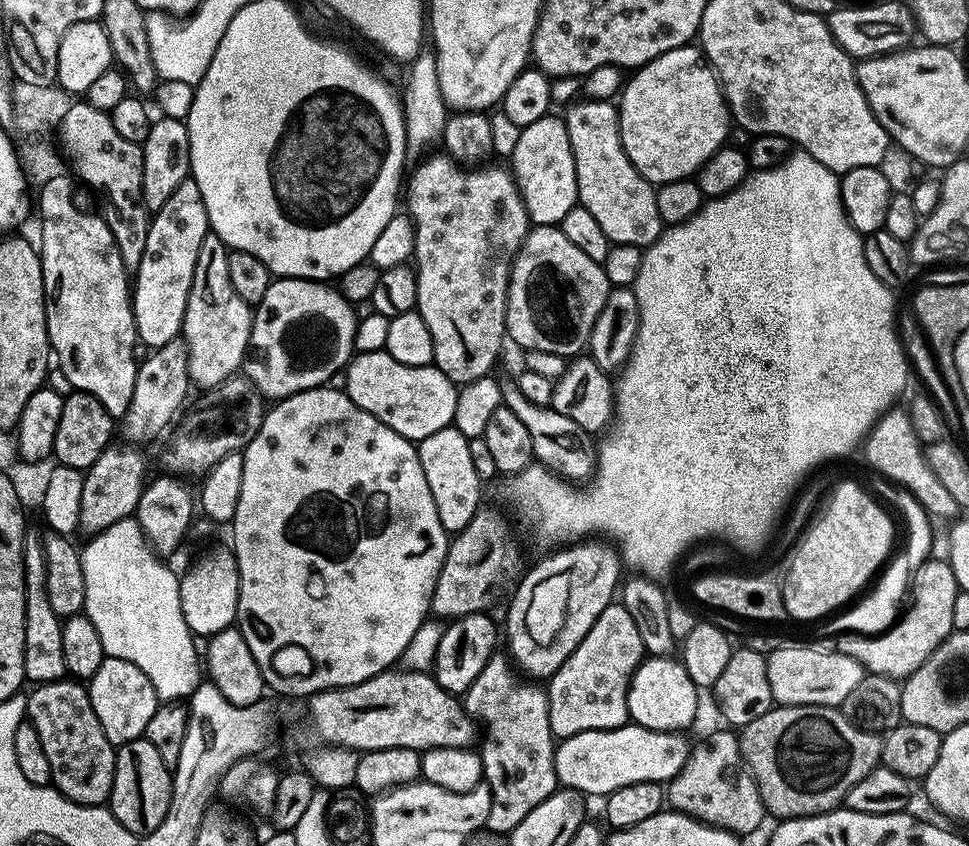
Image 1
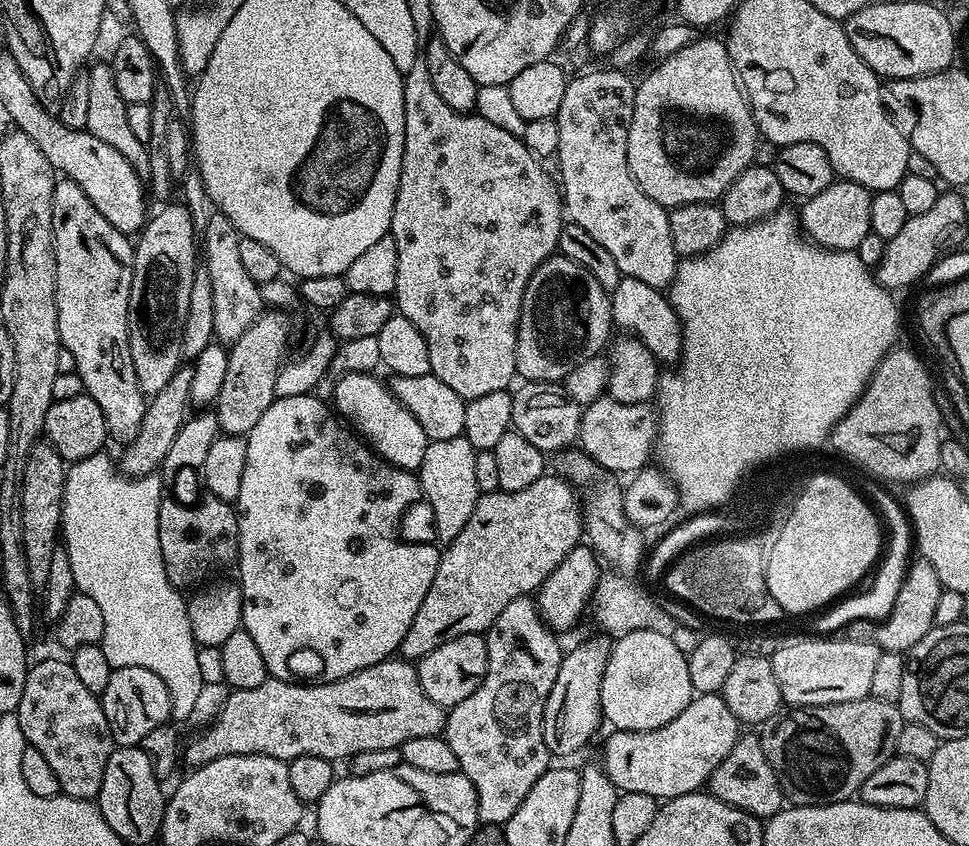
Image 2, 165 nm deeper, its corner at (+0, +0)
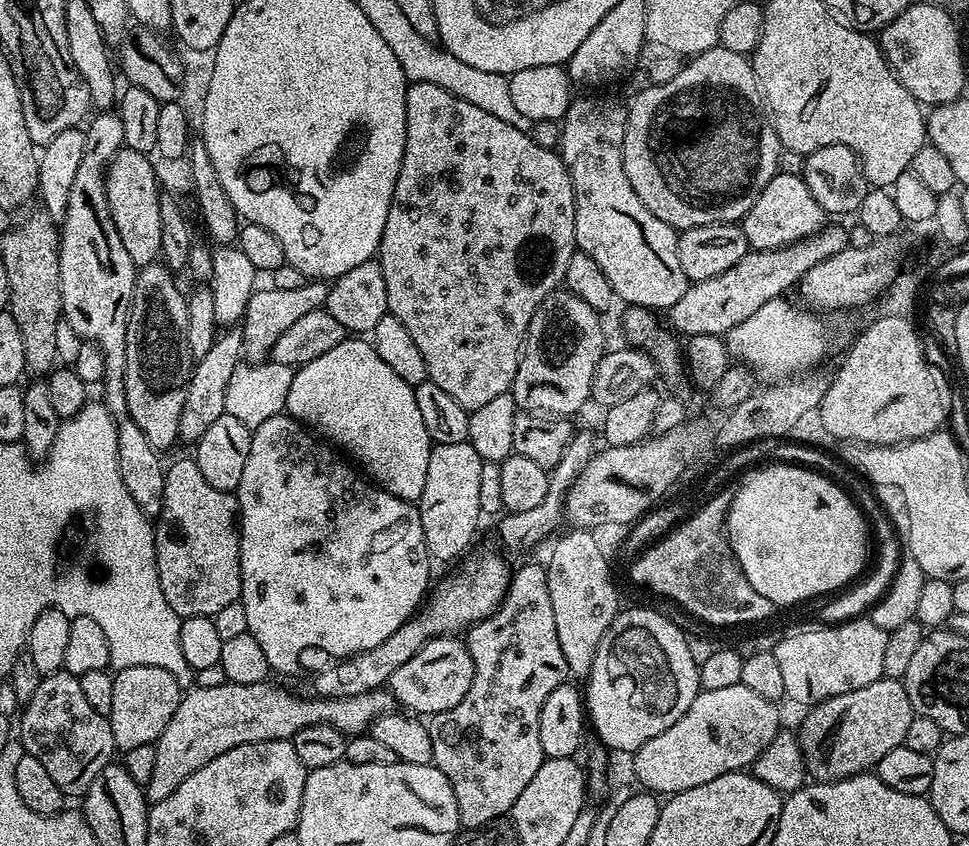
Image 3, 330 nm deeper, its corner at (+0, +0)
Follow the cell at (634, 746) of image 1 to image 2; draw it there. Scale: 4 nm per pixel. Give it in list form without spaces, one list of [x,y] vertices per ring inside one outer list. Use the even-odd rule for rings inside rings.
[[[700,694],[674,718],[674,722],[666,722],[666,726],[658,726],[658,730],[645,732],[617,732],[611,733],[612,737],[604,744],[604,757],[602,763],[604,773],[614,782],[620,792],[633,792],[634,794],[650,794],[657,801],[673,800],[682,794],[699,792],[708,783],[714,774],[718,762],[730,754],[736,740],[742,735],[742,725],[739,720],[730,714],[730,706],[726,706],[723,695]]]

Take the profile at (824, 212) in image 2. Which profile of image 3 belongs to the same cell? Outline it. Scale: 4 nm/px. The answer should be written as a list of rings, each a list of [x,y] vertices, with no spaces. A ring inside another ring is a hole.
[[[829,223],[813,236],[807,236],[804,240],[793,244],[786,244],[783,248],[771,248],[765,252],[749,250],[742,258],[742,262],[734,262],[734,266],[730,266],[726,274],[718,274],[714,278],[689,283],[686,294],[682,294],[682,298],[678,298],[678,302],[674,302],[674,306],[667,309],[666,316],[672,319],[672,324],[681,332],[681,337],[687,338],[698,334],[723,337],[734,326],[738,326],[738,322],[746,322],[746,318],[750,318],[750,314],[754,314],[758,306],[766,306],[766,302],[781,299],[787,293],[784,292],[787,288],[795,289],[800,279],[806,274],[806,270],[814,270],[818,262],[826,262],[830,254],[838,254],[838,250],[847,248],[848,228],[844,226],[839,228],[836,224],[839,223]]]

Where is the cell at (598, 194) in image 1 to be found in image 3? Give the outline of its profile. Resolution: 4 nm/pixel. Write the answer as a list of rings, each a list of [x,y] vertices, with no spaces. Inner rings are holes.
[[[584,96],[573,99],[572,105],[568,108],[568,112],[564,115],[560,132],[560,145],[558,151],[564,160],[566,170],[572,179],[574,186],[574,194],[576,195],[576,213],[574,214],[574,222],[576,223],[576,246],[577,249],[586,254],[590,254],[590,258],[594,258],[594,262],[598,262],[602,274],[606,274],[606,279],[610,281],[610,286],[614,290],[617,301],[631,306],[636,305],[640,308],[651,310],[667,310],[674,306],[674,302],[678,302],[678,298],[682,298],[682,294],[686,294],[690,281],[686,278],[686,274],[682,274],[682,266],[678,263],[678,242],[676,241],[677,229],[671,228],[666,222],[662,222],[662,218],[654,218],[654,214],[650,214],[650,210],[646,210],[646,206],[642,206],[642,198],[638,198],[638,194],[634,194],[634,186],[630,186],[630,178],[626,178],[626,166],[624,165],[624,135],[626,134],[626,126],[628,125],[628,109],[622,103],[616,100],[607,100],[604,96]]]

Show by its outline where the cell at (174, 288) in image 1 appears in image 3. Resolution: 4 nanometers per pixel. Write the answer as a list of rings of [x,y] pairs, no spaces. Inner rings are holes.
[[[163,262],[148,264],[145,268],[139,269],[136,274],[136,285],[126,326],[124,389],[126,390],[128,417],[134,422],[138,422],[138,430],[142,430],[142,434],[146,434],[150,446],[154,446],[157,450],[165,450],[164,448],[168,448],[172,443],[180,440],[178,422],[182,418],[182,406],[186,406],[186,390],[194,367],[190,346],[186,346],[188,301],[185,293],[180,293],[175,278],[177,277],[174,272]]]

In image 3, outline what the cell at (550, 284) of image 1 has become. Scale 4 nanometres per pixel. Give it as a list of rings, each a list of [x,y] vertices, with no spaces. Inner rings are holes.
[[[567,290],[551,292],[540,303],[538,310],[534,310],[534,318],[530,318],[528,323],[528,337],[524,340],[524,351],[520,353],[518,370],[514,374],[514,382],[510,389],[517,409],[572,418],[584,403],[588,404],[591,401],[595,367],[606,351],[604,328],[600,325],[600,320],[601,313],[586,306],[582,298]]]

